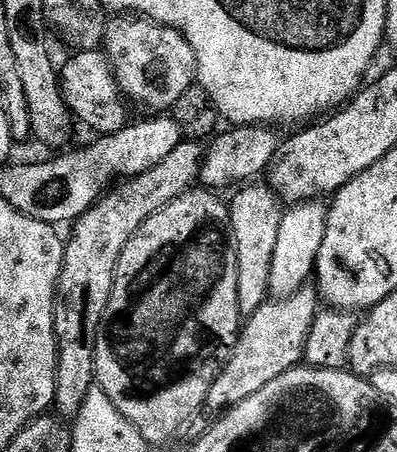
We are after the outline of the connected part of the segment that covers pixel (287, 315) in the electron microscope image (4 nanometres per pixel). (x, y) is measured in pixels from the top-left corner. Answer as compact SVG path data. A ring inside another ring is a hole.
M305 285L289 299L269 298L254 314L247 316L235 340L232 356L224 364L210 389L207 406L236 409L232 407L246 402L251 395L259 396L270 385L270 381L274 381L274 377L299 364L304 357L304 346L312 322L318 314L316 299L318 303L317 292L311 286Z

